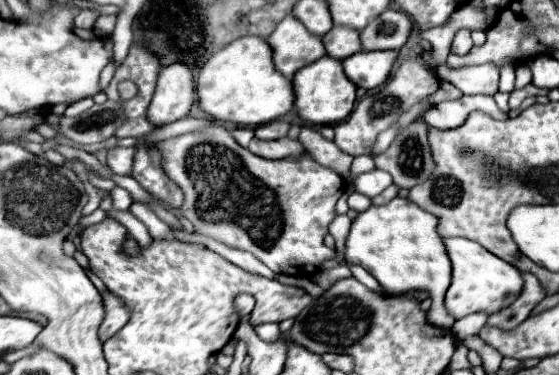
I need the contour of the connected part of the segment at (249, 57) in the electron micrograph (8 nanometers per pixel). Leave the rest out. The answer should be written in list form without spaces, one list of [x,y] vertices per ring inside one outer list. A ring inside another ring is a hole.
[[[243,36],[211,54],[199,70],[195,90],[199,108],[209,118],[219,122],[233,122],[239,126],[257,128],[277,120],[293,108],[291,80],[285,80],[277,72],[271,60],[271,48],[267,40],[259,36]]]

